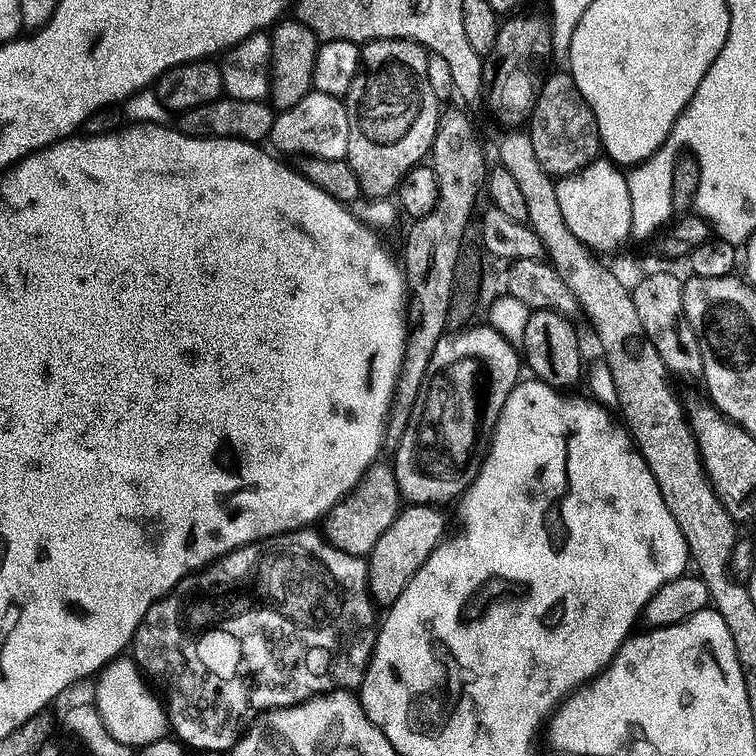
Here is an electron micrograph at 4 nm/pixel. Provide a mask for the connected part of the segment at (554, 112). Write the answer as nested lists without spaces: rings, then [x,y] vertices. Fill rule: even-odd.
[[[567,71],[550,77],[539,89],[530,121],[530,135],[536,160],[542,162],[542,170],[546,170],[553,178],[578,174],[602,156],[594,110],[590,110],[586,98],[582,98],[574,78]]]

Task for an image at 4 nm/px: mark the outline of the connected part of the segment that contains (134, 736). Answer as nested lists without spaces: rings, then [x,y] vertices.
[[[121,658],[115,660],[100,673],[95,684],[94,705],[101,714],[106,730],[118,742],[122,742],[135,750],[141,750],[169,735],[170,725],[167,711],[157,695],[149,688],[144,674],[136,665],[135,659]]]

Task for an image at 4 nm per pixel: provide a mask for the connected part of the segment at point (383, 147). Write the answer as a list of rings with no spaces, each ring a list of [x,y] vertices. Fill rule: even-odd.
[[[384,39],[363,45],[358,77],[344,101],[350,118],[350,150],[347,161],[354,174],[358,174],[360,191],[365,197],[369,196],[372,200],[395,197],[410,172],[431,157],[440,125],[442,102],[434,94],[428,72],[429,62],[425,49],[412,40]]]

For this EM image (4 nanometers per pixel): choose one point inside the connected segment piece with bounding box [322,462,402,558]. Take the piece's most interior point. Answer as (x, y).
(355, 526)

